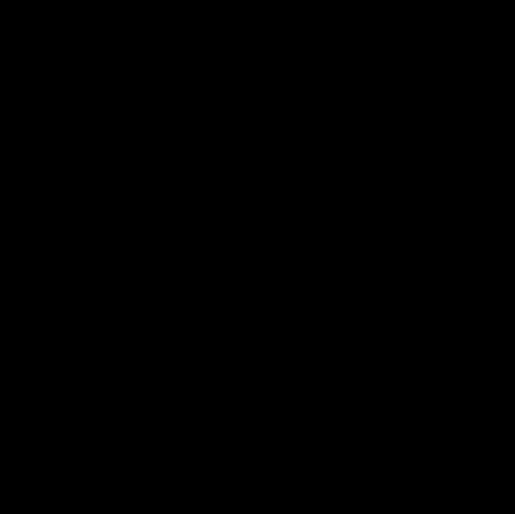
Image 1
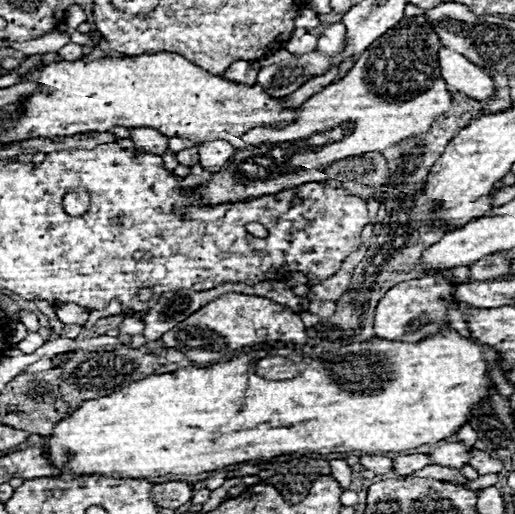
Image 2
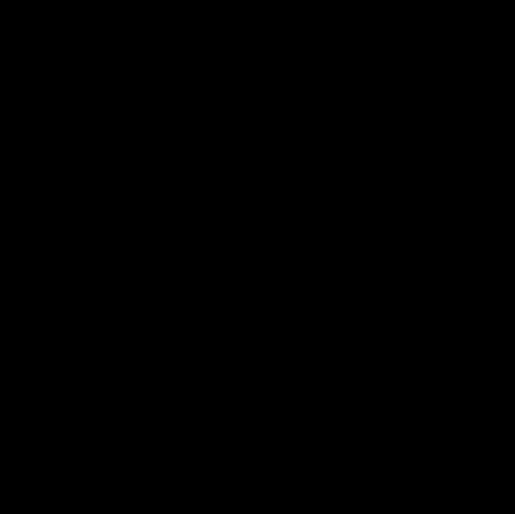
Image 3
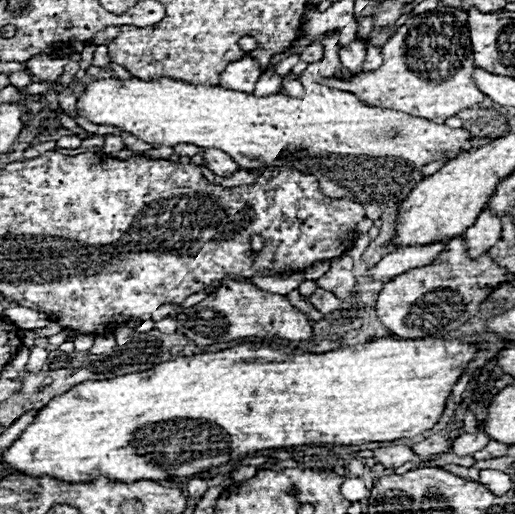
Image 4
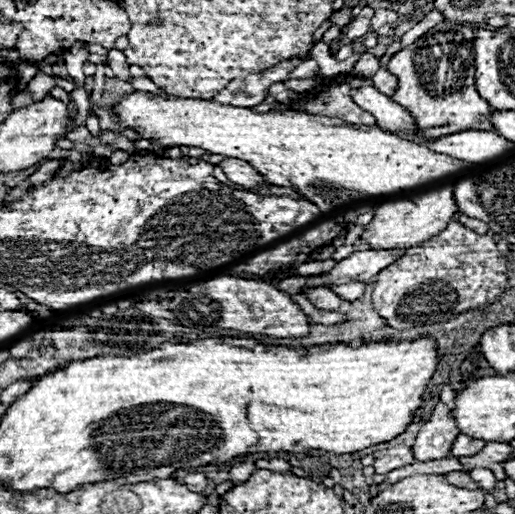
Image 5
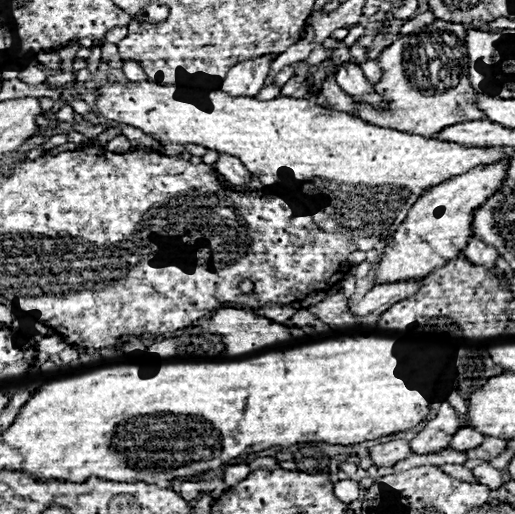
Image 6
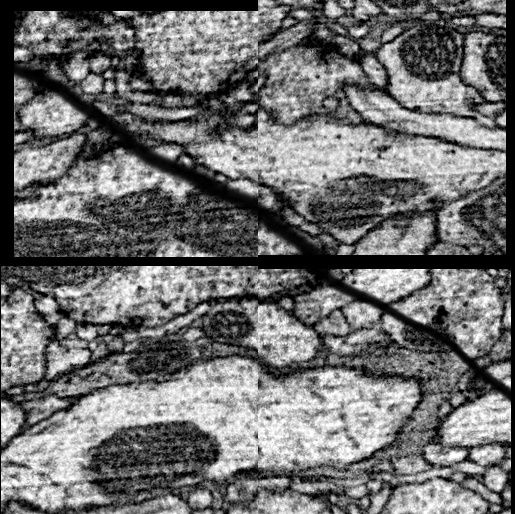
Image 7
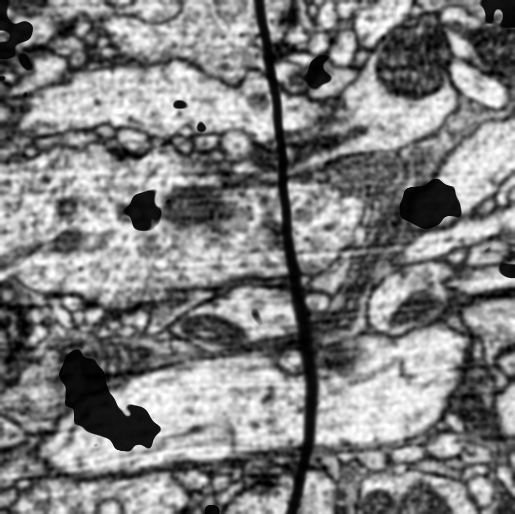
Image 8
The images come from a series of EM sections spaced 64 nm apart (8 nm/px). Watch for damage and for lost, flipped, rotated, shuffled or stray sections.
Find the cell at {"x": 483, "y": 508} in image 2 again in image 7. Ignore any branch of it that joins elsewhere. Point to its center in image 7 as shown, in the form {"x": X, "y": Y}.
{"x": 497, "y": 480}

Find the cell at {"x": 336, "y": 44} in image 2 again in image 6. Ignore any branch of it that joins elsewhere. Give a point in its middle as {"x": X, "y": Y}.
{"x": 350, "y": 77}

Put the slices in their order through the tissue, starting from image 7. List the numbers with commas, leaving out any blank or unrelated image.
7, 5, 6, 4, 8, 2

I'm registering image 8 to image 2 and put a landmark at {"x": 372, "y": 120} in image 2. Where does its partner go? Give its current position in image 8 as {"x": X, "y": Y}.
{"x": 382, "y": 121}

